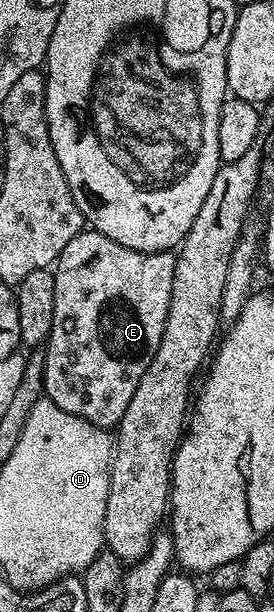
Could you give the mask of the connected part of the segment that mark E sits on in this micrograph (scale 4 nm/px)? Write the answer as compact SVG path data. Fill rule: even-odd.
M86 228L58 255L55 262L55 319L51 323L47 348L44 350L44 396L49 398L55 407L63 407L71 415L79 415L92 425L109 431L123 419L123 411L127 411L127 403L131 403L131 395L135 395L135 387L139 387L139 379L143 379L143 371L151 367L151 359L155 359L155 351L159 351L159 343L163 339L163 327L167 323L167 311L171 307L171 287L175 283L176 256L172 252L140 253L131 247L123 247L123 243L115 243L115 239L107 239L107 235L98 233L96 229Z

